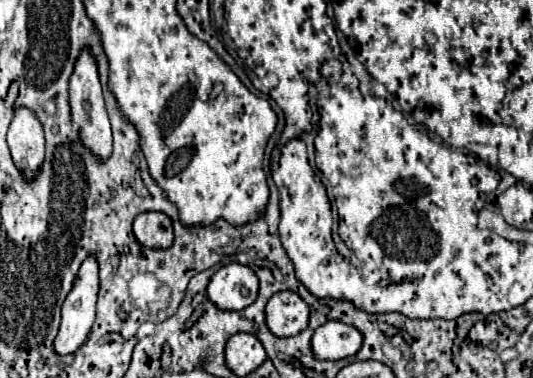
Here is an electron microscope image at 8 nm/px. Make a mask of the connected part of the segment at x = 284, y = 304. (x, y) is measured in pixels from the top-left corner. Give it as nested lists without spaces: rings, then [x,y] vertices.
[[[279,291],[267,301],[265,321],[275,337],[297,335],[307,327],[309,305],[293,291]]]

